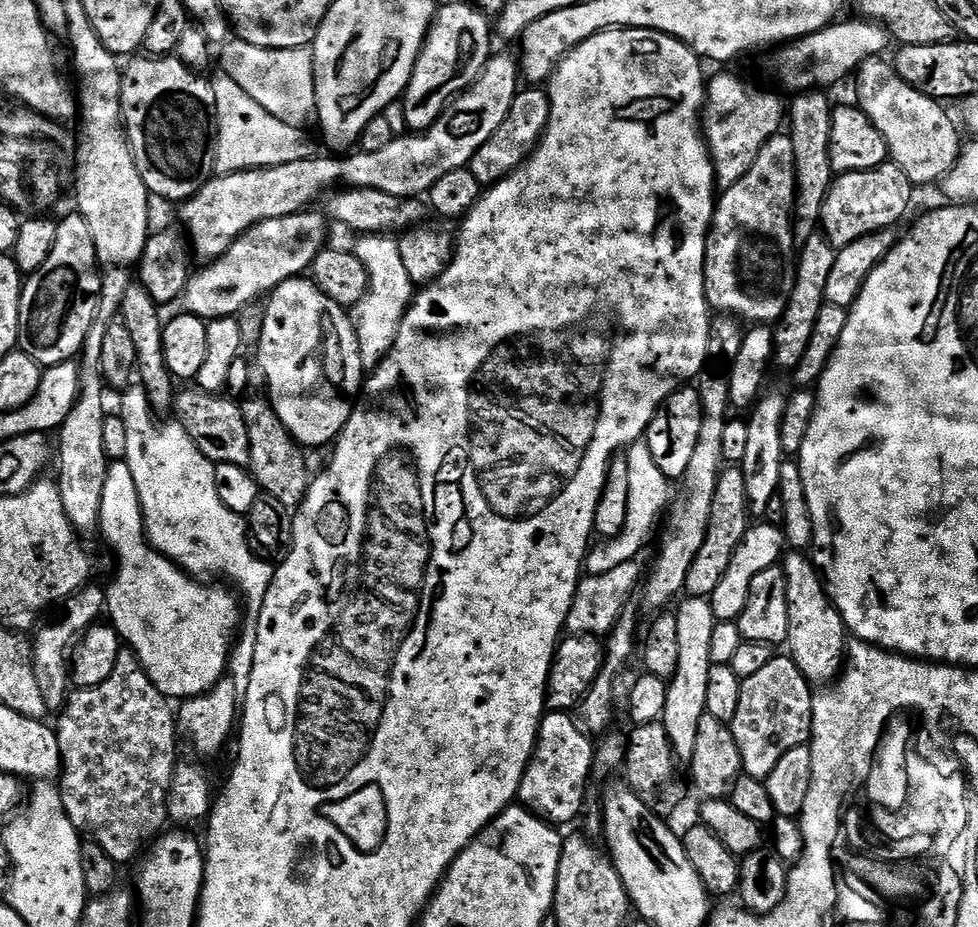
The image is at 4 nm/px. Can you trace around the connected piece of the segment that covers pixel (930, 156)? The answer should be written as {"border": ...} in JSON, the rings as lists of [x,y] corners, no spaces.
{"border":[[[873,58],[865,60],[854,73],[856,79],[856,100],[860,111],[865,112],[870,122],[882,134],[882,138],[888,147],[888,155],[891,163],[896,164],[906,174],[906,178],[913,186],[920,184],[932,184],[943,181],[945,174],[956,165],[956,159],[960,156],[962,139],[956,133],[956,124],[948,117],[948,112],[943,103],[933,100],[931,96],[914,90],[897,74],[895,67],[888,64],[884,58]]]}

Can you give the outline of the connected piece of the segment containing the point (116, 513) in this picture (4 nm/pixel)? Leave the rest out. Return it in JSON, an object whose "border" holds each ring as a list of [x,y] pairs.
{"border":[[[109,463],[101,506],[98,528],[104,531],[109,546],[116,551],[116,577],[106,588],[106,612],[112,615],[111,627],[116,629],[121,641],[136,653],[154,686],[158,686],[165,696],[191,698],[211,692],[223,681],[220,680],[223,676],[225,679],[230,664],[230,649],[234,644],[232,635],[240,620],[241,605],[236,605],[220,588],[203,588],[199,579],[189,576],[148,543],[138,490],[127,463]]]}

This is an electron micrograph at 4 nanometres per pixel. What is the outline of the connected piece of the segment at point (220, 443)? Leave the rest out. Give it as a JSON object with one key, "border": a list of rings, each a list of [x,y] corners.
{"border":[[[191,390],[175,397],[174,413],[178,424],[190,434],[190,438],[213,464],[233,464],[248,468],[250,458],[250,434],[244,421],[240,404],[224,394]]]}

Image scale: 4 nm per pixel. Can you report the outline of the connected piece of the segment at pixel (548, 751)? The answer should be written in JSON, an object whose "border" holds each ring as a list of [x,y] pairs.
{"border":[[[548,712],[540,721],[536,750],[526,766],[518,793],[519,807],[553,826],[568,824],[584,808],[588,775],[594,772],[594,740],[567,712]]]}

